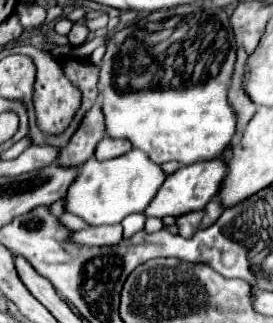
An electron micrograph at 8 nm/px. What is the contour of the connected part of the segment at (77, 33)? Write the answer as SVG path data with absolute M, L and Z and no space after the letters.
M76 22L76 24L72 26L70 34L68 34L70 44L72 44L72 46L80 46L80 44L84 44L84 42L86 42L86 38L88 38L88 28L86 28L84 24Z

